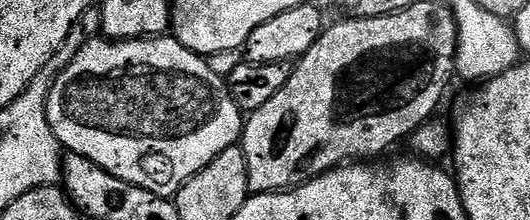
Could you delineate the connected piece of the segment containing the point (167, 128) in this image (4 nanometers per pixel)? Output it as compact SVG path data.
M165 34L142 40L93 38L86 41L82 50L78 50L78 54L74 54L70 66L66 66L66 70L59 72L56 81L52 84L48 95L48 121L58 138L61 149L67 150L74 156L90 158L90 162L94 162L102 170L114 174L114 178L122 178L122 182L133 184L142 190L150 190L150 194L172 198L190 177L198 174L198 170L202 170L207 164L214 162L214 158L218 158L218 154L222 154L222 150L237 147L241 143L246 116L234 102L225 77L221 73L210 70L205 57L191 52L171 35Z

